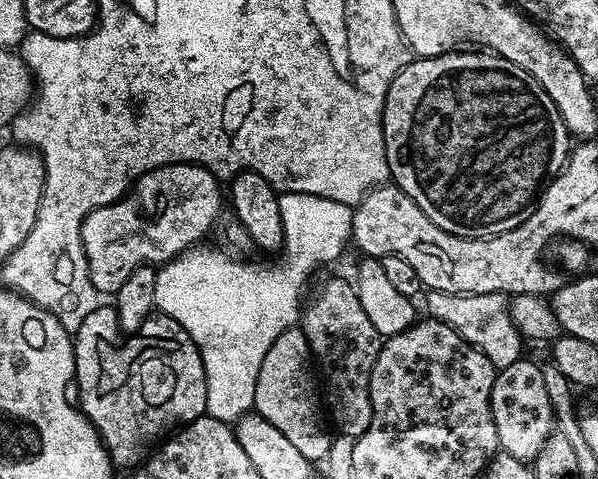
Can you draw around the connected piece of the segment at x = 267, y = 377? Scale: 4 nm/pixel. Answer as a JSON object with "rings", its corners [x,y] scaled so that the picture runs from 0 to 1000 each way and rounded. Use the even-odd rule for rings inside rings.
{"rings":[[[503,681],[475,687],[475,695],[468,695],[468,704],[455,712],[455,729],[441,737],[441,756],[435,760],[435,779],[428,787],[423,856],[462,887],[462,896],[468,896],[468,904],[475,904],[475,912],[482,912],[482,921],[488,921],[488,929],[495,929],[495,937],[502,937],[512,958],[543,960],[555,908],[554,902],[545,902],[548,883],[542,873],[528,760]]]}

